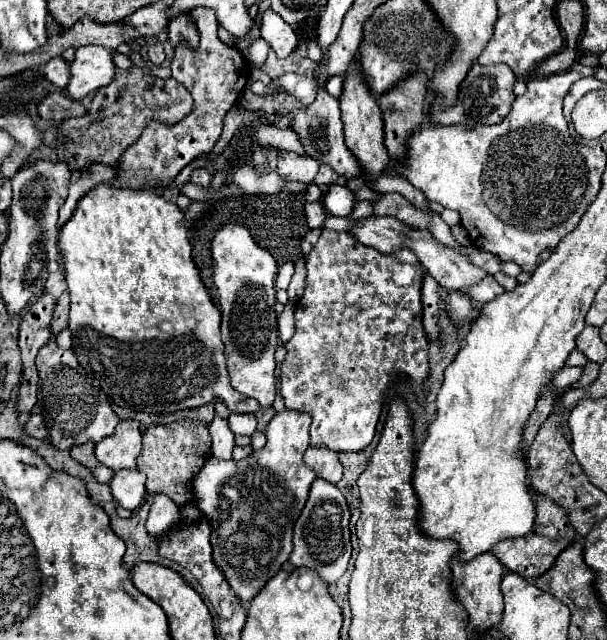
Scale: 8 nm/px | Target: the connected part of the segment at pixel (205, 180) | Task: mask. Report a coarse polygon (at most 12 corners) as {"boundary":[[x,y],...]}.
{"boundary":[[206,168],[191,173],[191,183],[209,187],[213,176]]}

